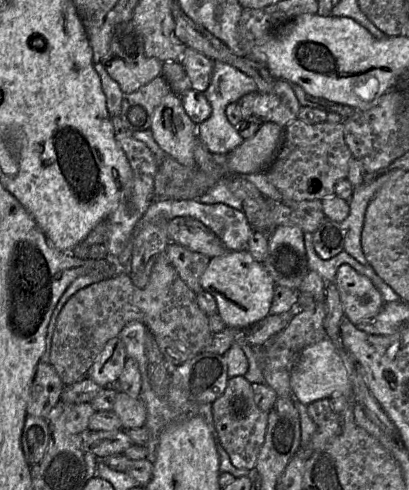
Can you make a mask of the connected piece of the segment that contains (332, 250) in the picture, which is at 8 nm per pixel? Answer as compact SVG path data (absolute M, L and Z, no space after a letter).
M325 217L312 233L312 242L317 255L323 260L329 260L343 251L345 230L339 222Z

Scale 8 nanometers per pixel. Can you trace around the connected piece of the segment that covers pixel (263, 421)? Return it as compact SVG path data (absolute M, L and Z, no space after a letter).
M244 376L228 379L225 391L212 403L212 416L220 443L231 463L237 468L255 468L267 430L268 413L255 403L251 383Z

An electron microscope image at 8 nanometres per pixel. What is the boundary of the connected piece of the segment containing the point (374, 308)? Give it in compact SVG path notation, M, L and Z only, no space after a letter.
M348 264L338 268L334 283L344 315L355 325L374 318L385 303L372 281Z

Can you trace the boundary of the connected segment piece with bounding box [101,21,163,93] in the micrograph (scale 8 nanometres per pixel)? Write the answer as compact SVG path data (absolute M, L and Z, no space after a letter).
M130 21L115 26L109 50L101 60L123 93L131 93L161 74L163 62L147 57L142 37Z

